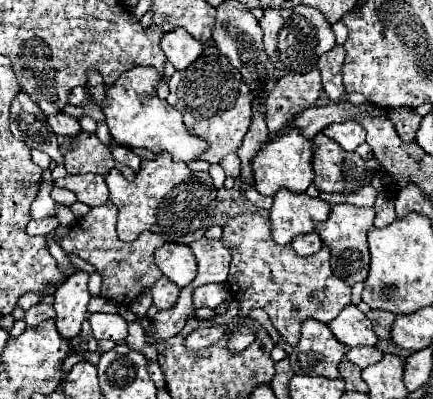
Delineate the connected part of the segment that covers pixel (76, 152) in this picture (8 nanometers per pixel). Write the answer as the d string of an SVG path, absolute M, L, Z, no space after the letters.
M79 132L71 138L71 142L71 148L63 156L69 174L107 174L111 168L117 168L127 180L135 178L133 170L113 160L111 148L105 146L95 134Z

